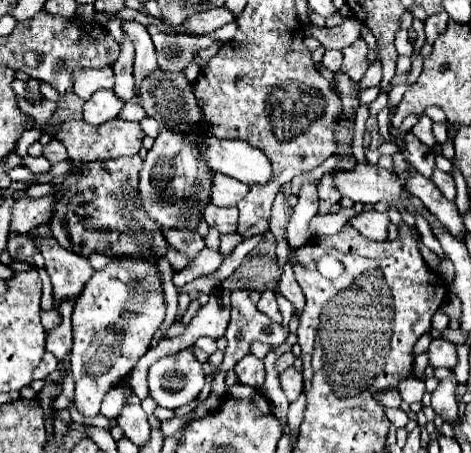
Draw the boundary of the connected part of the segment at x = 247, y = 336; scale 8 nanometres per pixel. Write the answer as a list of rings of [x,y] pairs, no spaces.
[[[234,291],[234,293],[232,293],[232,319],[230,319],[228,329],[226,329],[228,349],[226,349],[226,353],[224,353],[224,361],[222,361],[222,365],[217,368],[212,367],[208,362],[203,363],[204,373],[206,376],[214,376],[218,371],[226,372],[230,371],[230,369],[234,369],[234,365],[236,365],[242,357],[246,357],[246,355],[252,353],[252,343],[254,343],[254,341],[264,343],[264,345],[268,345],[268,347],[274,347],[274,345],[284,343],[286,337],[288,337],[288,333],[282,329],[280,323],[270,321],[268,317],[264,317],[264,313],[260,313],[260,311],[256,309],[256,305],[254,305],[254,303],[250,301],[250,297],[248,297],[248,291]]]

